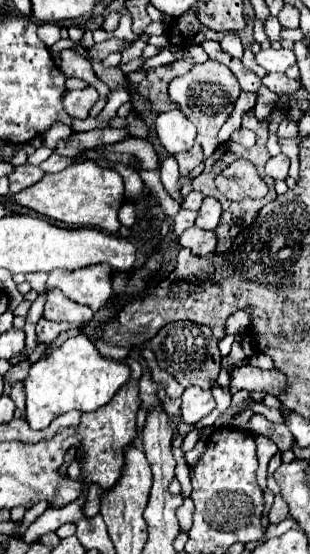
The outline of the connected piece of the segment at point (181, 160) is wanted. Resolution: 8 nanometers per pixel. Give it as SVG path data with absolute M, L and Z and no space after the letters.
M195 144L191 150L187 152L179 152L179 154L173 154L173 158L177 160L179 164L179 174L181 176L189 176L189 172L199 164L203 162L203 150L199 144Z

